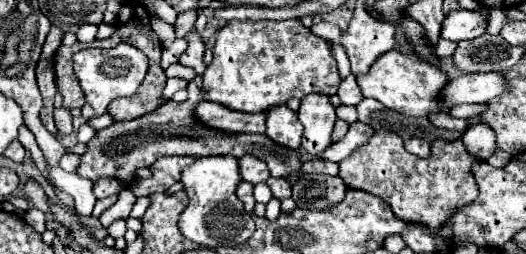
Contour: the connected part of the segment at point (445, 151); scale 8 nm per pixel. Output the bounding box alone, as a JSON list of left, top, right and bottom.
[338,128,478,232]

